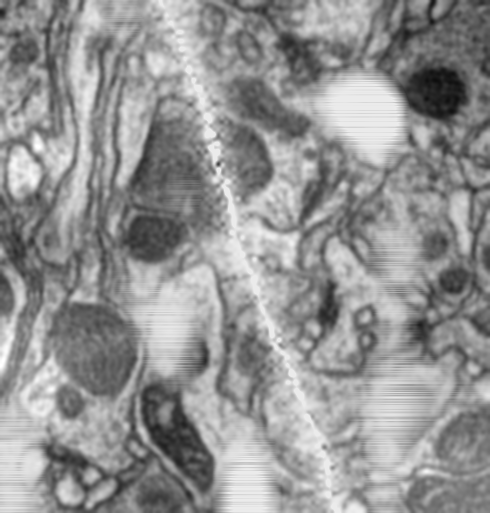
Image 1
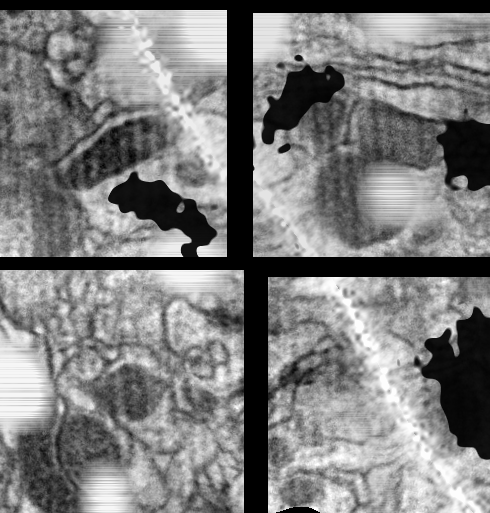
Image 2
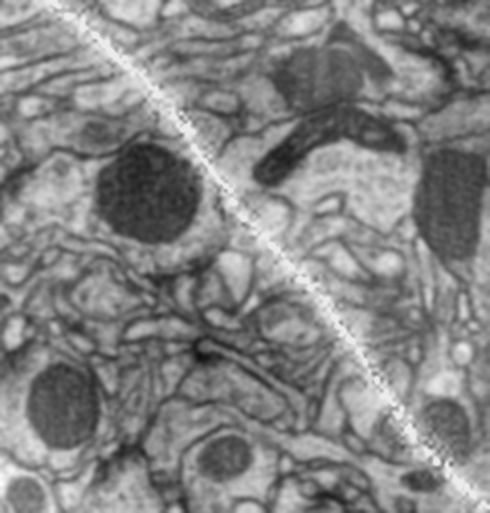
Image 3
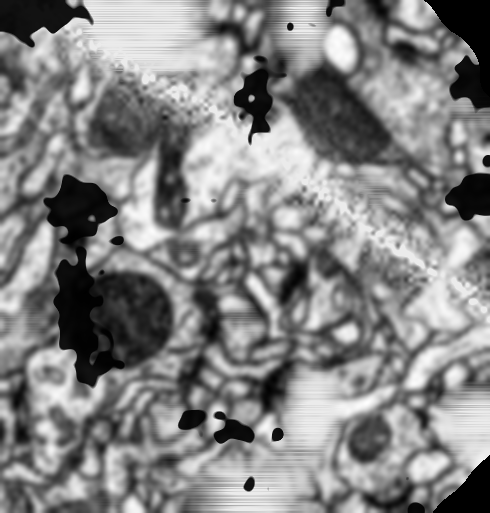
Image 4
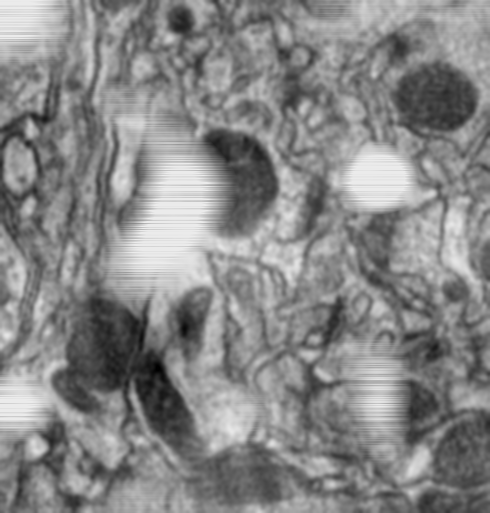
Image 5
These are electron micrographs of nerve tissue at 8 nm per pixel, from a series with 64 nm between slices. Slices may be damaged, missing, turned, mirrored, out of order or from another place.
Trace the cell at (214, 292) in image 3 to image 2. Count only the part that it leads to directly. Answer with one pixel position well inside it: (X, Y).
(280, 315)

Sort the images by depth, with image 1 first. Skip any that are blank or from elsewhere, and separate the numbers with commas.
1, 2, 5, 4, 3

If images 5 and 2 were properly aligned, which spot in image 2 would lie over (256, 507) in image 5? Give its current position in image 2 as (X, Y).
(26, 232)

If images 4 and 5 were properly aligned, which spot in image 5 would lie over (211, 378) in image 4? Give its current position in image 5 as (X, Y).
(336, 200)

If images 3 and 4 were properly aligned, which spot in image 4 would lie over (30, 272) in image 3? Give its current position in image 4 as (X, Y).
(100, 457)

